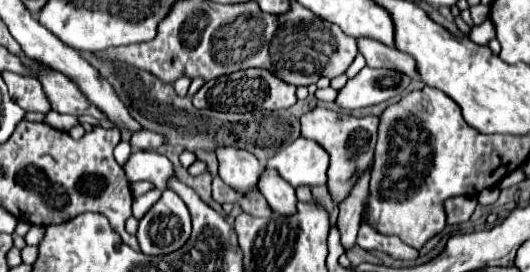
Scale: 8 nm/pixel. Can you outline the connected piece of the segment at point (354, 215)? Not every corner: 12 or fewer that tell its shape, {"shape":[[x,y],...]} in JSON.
{"shape":[[369,173],[339,203],[339,231],[345,249],[355,245],[369,191]]}

